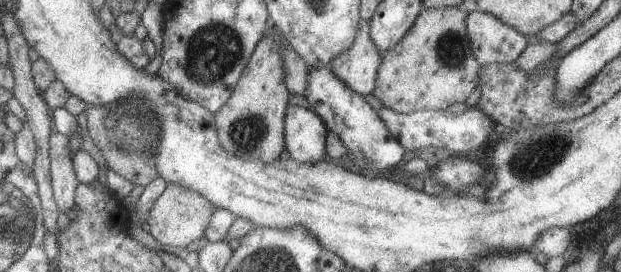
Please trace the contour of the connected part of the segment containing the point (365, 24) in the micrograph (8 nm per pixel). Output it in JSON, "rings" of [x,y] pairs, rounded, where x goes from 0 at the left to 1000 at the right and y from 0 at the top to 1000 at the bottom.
{"rings":[[[585,70],[570,169],[533,235],[544,287],[576,346],[589,353],[605,327],[617,221],[618,202],[597,132],[596,77]]]}

